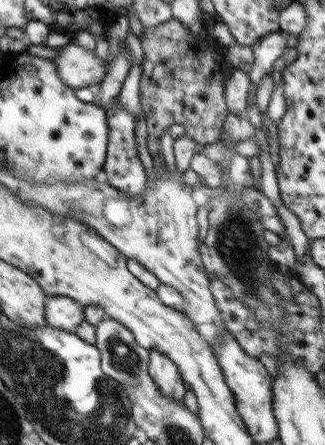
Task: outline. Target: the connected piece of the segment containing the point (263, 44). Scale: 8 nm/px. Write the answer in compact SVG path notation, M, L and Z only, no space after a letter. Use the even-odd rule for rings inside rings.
M283 31L275 32L262 36L261 40L255 41L251 47L254 61L248 75L250 81L257 87L261 78L271 73L275 60L282 56L284 48L287 47L287 39Z

